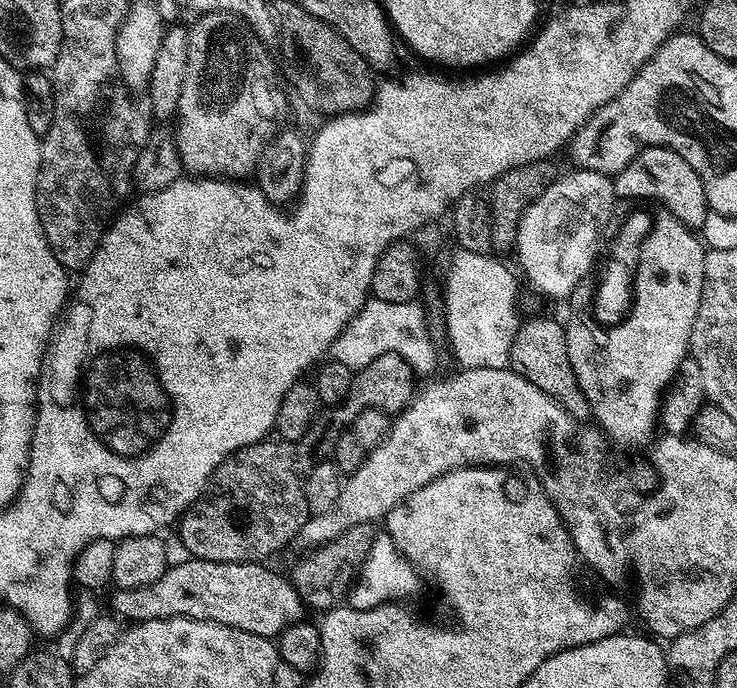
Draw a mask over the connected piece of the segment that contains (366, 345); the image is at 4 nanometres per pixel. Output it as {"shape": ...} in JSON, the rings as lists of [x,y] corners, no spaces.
{"shape":[[[371,297],[331,344],[329,357],[357,372],[386,353],[396,353],[411,365],[415,373],[430,371],[436,364],[436,348],[430,336],[426,312],[419,304],[416,300],[394,303]]]}

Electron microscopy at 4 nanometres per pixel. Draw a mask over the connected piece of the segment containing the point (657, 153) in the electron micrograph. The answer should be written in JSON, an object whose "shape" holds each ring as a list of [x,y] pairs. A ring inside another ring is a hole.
{"shape":[[[641,148],[640,152],[623,170],[615,173],[616,195],[624,200],[653,200],[663,211],[674,214],[678,222],[693,230],[703,229],[710,211],[702,178],[690,170],[690,162],[669,148]]]}

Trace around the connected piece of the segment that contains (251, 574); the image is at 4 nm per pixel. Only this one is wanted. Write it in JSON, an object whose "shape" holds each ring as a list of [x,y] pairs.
{"shape":[[[184,558],[181,564],[173,563],[162,578],[150,582],[150,586],[116,588],[108,600],[110,612],[121,622],[141,624],[147,620],[185,616],[276,638],[291,624],[305,619],[306,603],[291,579],[264,567],[268,566],[260,562],[243,564]]]}

